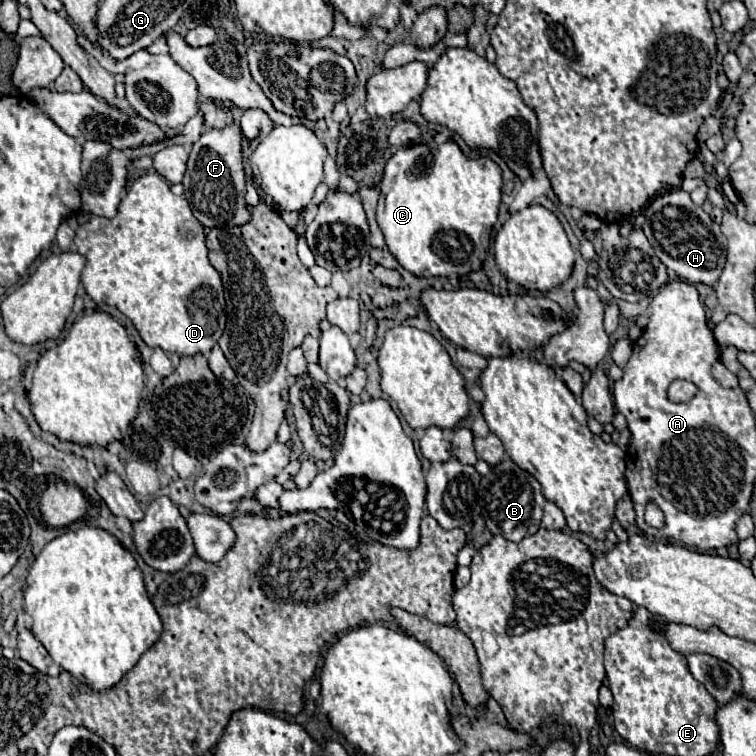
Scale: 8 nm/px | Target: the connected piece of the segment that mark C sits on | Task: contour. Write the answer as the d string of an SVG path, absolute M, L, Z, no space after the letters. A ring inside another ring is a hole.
M449 140L435 148L425 144L413 144L399 148L385 164L381 182L381 198L377 206L377 224L385 236L389 252L397 262L419 276L429 272L431 276L465 276L479 270L491 238L491 228L497 222L497 210L501 204L501 168L487 156L465 156L461 148Z

